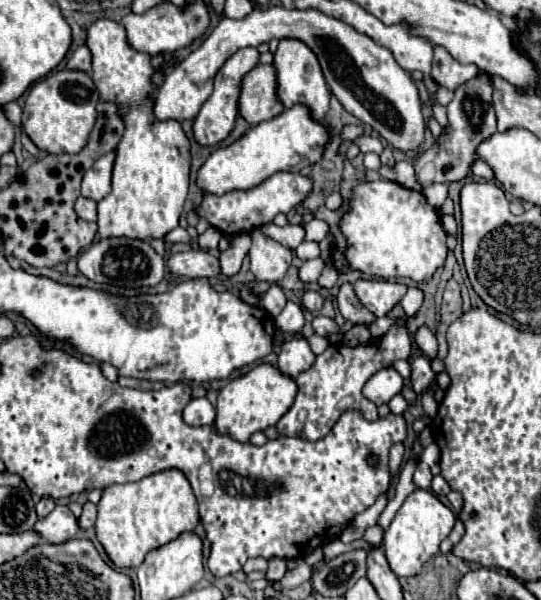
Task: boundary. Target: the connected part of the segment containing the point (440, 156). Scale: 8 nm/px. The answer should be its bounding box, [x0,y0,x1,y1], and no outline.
[415,75,497,185]

